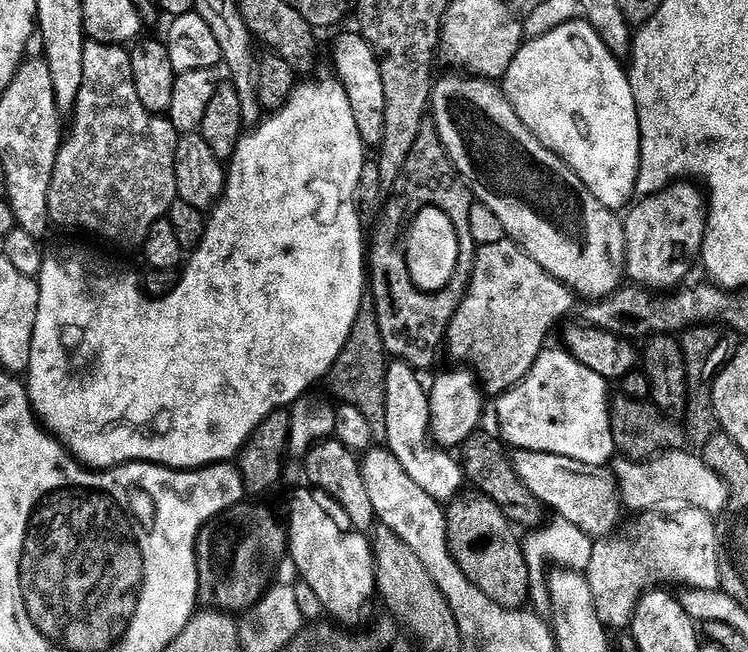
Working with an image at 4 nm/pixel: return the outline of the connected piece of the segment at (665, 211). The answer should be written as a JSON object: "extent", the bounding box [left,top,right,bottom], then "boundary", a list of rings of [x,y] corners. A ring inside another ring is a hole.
{"extent":[623,183,708,290],"boundary":[[[673,183],[660,193],[645,195],[639,201],[641,204],[633,203],[627,209],[628,216],[623,217],[626,234],[624,271],[633,285],[649,290],[679,289],[687,281],[684,279],[692,263],[696,264],[701,259],[708,206],[705,193],[699,187],[696,189],[694,185],[686,183]]]}

